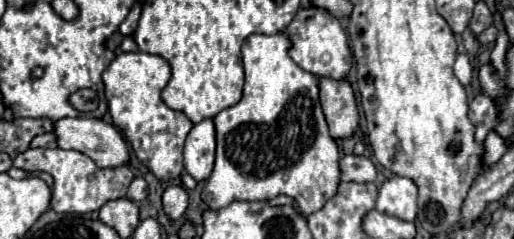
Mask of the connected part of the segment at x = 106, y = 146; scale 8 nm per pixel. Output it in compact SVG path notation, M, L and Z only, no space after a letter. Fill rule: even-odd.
M64 117L64 119L56 121L54 133L58 137L58 147L80 151L80 153L88 155L102 169L120 167L120 165L130 163L128 143L124 141L124 137L120 135L120 131L114 125L110 125L102 119L92 119L92 117L74 117L74 119L70 119L70 117Z

